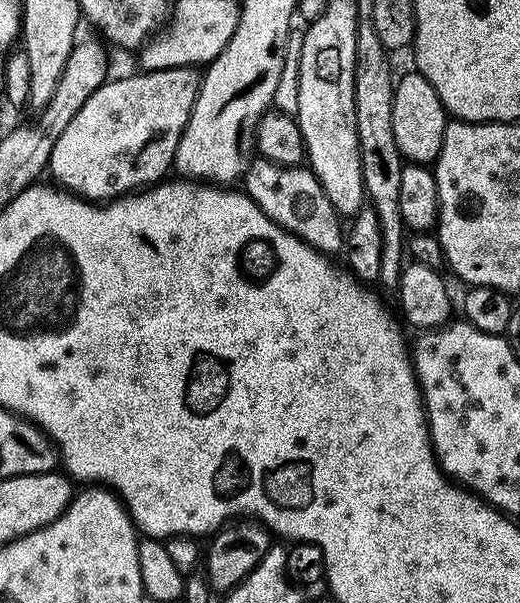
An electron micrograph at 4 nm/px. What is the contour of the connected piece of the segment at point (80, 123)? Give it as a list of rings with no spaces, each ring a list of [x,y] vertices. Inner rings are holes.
[[[184,67],[182,69],[153,69],[150,70],[149,73],[152,81],[147,81],[147,77],[148,74],[146,72],[135,71],[132,77],[119,77],[116,81],[114,81],[114,79],[104,81],[100,89],[93,91],[93,95],[89,95],[89,99],[85,99],[85,107],[81,107],[81,111],[77,111],[77,115],[73,115],[73,119],[69,119],[69,127],[65,127],[65,131],[61,131],[61,139],[57,139],[57,143],[53,147],[51,164],[49,166],[49,173],[52,173],[52,175],[56,177],[54,180],[58,182],[62,188],[74,193],[76,197],[82,197],[92,203],[102,203],[121,197],[125,193],[150,187],[160,179],[168,176],[167,168],[170,170],[172,166],[174,166],[175,148],[179,145],[181,135],[187,126],[191,108],[195,102],[195,97],[199,93],[201,77],[200,74],[191,67]]]

